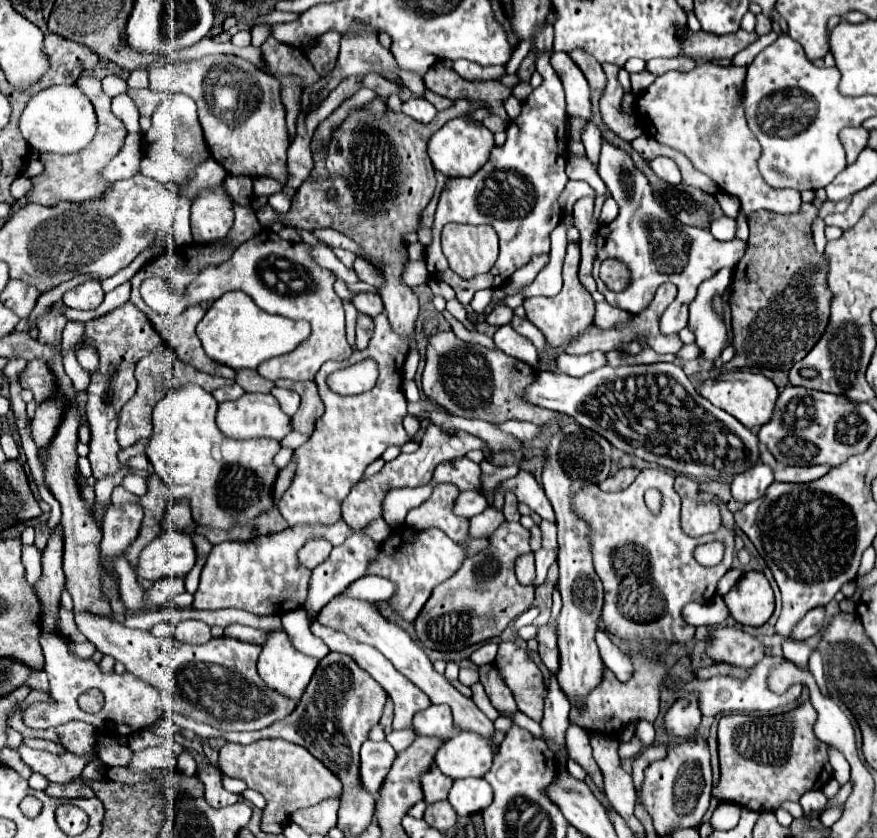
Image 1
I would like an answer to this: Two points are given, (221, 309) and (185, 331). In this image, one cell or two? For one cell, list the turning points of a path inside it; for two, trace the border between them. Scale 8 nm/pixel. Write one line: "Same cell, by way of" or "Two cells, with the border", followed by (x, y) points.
Two cells, with the border (206, 311), (205, 316), (199, 321), (196, 328), (197, 337), (201, 340), (205, 353), (213, 361), (236, 370)

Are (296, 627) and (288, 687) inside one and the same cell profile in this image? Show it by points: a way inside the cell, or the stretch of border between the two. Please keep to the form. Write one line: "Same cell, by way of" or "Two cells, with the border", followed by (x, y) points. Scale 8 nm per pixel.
Two cells, with the border (282, 630), (286, 631), (286, 634), (289, 636), (289, 639), (291, 640), (291, 643), (301, 653), (304, 653), (309, 657), (314, 657), (319, 661)

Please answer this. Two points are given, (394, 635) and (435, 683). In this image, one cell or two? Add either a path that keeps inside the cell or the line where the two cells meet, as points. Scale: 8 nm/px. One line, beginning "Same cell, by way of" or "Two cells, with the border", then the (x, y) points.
Same cell, by way of (422, 661)

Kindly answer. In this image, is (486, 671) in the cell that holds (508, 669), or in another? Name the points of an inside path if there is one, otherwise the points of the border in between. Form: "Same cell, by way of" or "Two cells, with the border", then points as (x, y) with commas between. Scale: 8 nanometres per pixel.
Two cells, with the border (493, 664), (496, 666), (497, 673), (500, 675), (500, 680), (504, 683), (504, 686), (511, 690), (519, 713)

